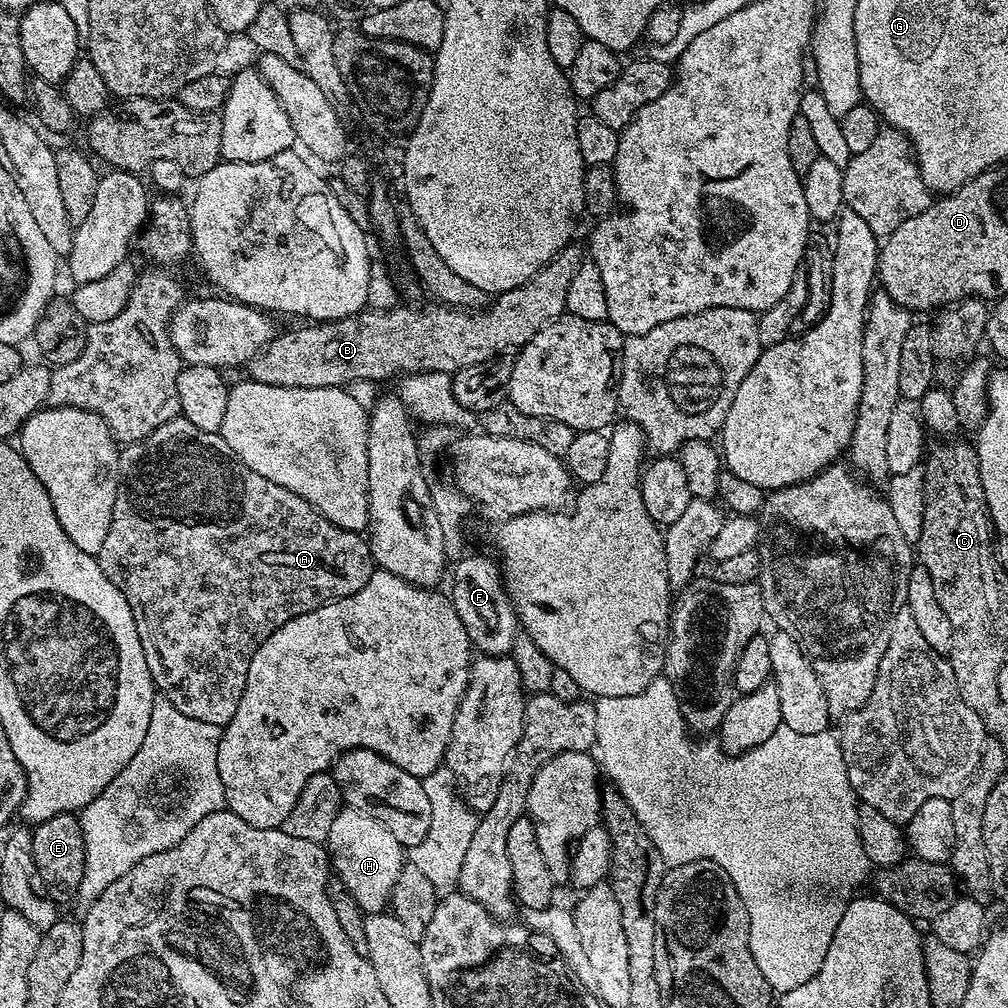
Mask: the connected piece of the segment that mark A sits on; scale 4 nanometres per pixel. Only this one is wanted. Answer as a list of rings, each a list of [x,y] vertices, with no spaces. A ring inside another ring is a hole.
[[[183,418],[158,426],[158,430],[151,432],[145,440],[123,445],[120,453],[120,485],[114,498],[114,518],[110,518],[110,530],[106,534],[106,542],[102,542],[98,559],[106,578],[110,578],[110,582],[122,590],[126,602],[130,602],[130,610],[138,626],[138,638],[142,642],[142,654],[146,654],[146,666],[150,666],[157,693],[174,702],[174,706],[188,718],[221,726],[234,718],[234,710],[238,710],[238,702],[242,702],[250,662],[258,646],[262,646],[262,642],[266,642],[266,638],[270,638],[278,626],[286,626],[290,618],[298,618],[298,614],[306,614],[332,600],[358,594],[374,570],[372,551],[361,533],[334,526],[334,522],[310,506],[306,498],[298,498],[298,494],[286,490],[286,486],[278,486],[270,482],[270,478],[262,478],[262,474],[250,470],[250,466],[243,464],[234,450],[226,446],[219,432],[198,430],[198,426]]]

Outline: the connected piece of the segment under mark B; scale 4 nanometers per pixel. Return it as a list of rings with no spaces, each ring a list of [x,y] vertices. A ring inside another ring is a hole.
[[[573,242],[567,244],[549,264],[539,268],[532,279],[527,280],[522,286],[518,286],[514,290],[506,290],[499,293],[489,303],[486,308],[478,308],[469,310],[467,308],[449,308],[441,306],[435,302],[429,303],[429,308],[403,308],[397,306],[390,309],[372,309],[361,310],[347,316],[341,320],[325,320],[323,322],[312,322],[308,328],[292,328],[289,332],[284,330],[277,331],[276,336],[272,339],[257,356],[252,359],[246,366],[246,372],[251,379],[262,382],[266,386],[290,386],[291,388],[344,388],[347,385],[353,384],[356,380],[370,380],[373,382],[381,382],[380,380],[388,380],[391,376],[399,377],[401,374],[419,374],[426,371],[442,371],[449,374],[462,371],[464,367],[478,366],[479,363],[486,363],[488,360],[494,360],[502,357],[504,353],[515,353],[517,350],[524,347],[530,342],[530,338],[534,338],[534,334],[538,334],[538,330],[542,330],[552,320],[557,320],[558,317],[565,315],[566,312],[566,289],[570,286],[571,279],[574,278],[574,270],[578,270],[578,266],[585,263],[586,252],[578,246],[579,243]]]

